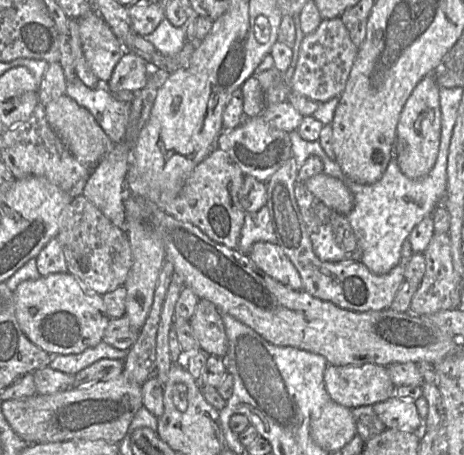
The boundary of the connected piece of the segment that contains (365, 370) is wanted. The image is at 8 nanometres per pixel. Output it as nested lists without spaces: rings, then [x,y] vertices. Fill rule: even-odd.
[[[329,364],[324,371],[324,385],[330,399],[353,409],[374,406],[395,394],[386,366],[335,366]]]

